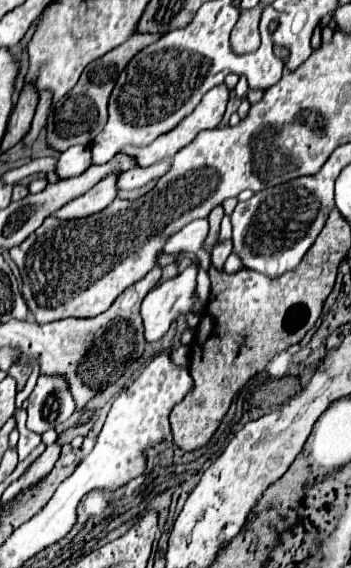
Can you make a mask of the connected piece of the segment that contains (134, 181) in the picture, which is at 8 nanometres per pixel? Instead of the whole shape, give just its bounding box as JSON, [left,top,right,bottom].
[118,159,172,189]

